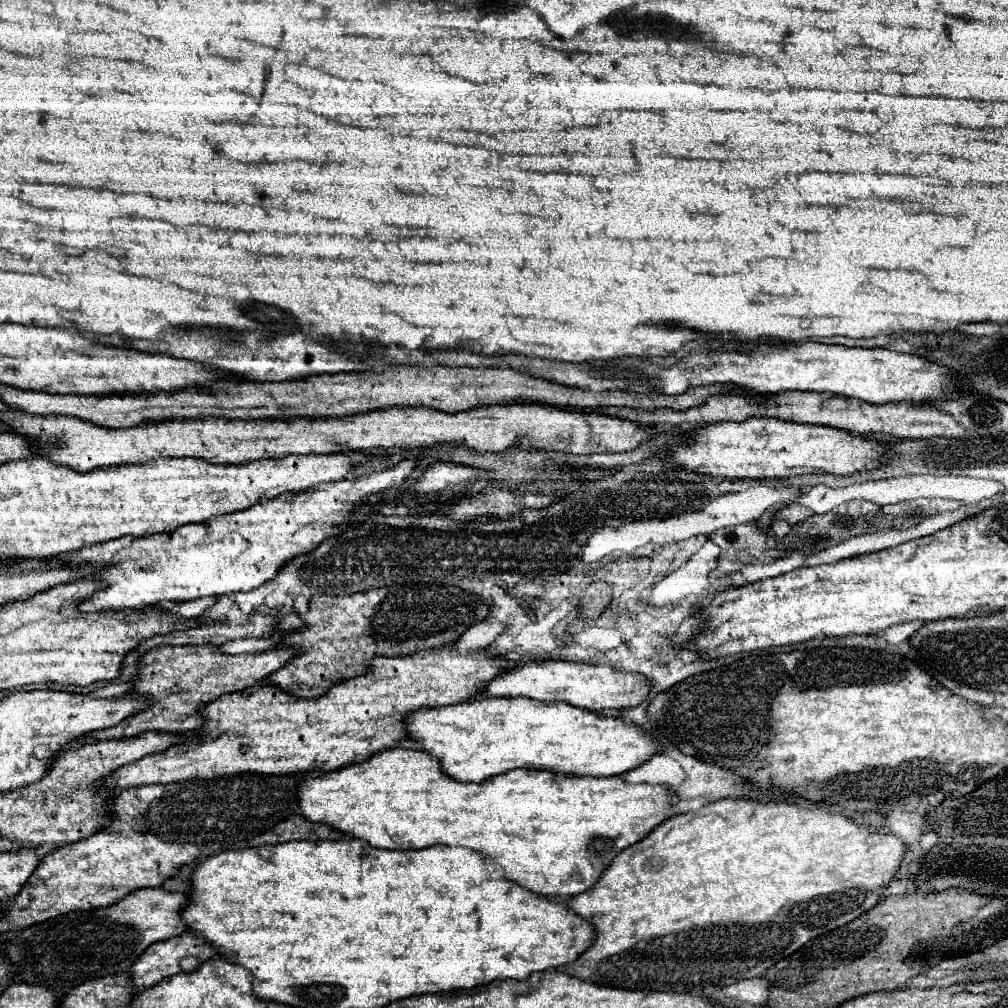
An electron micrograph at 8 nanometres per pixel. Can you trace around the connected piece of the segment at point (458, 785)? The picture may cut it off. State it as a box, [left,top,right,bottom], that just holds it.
[297,750,671,896]

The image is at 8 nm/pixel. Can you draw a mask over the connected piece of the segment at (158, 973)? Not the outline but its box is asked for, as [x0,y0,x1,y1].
[129,932,217,992]

